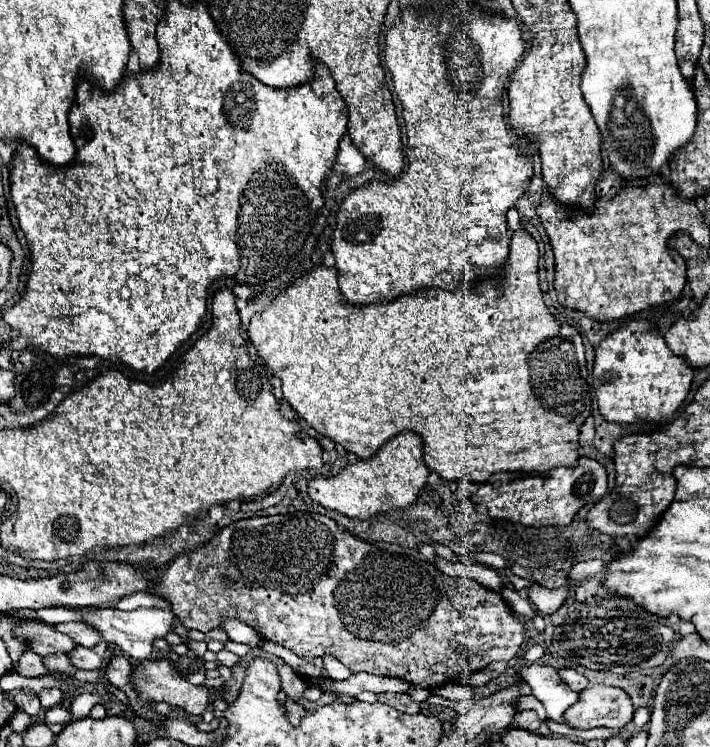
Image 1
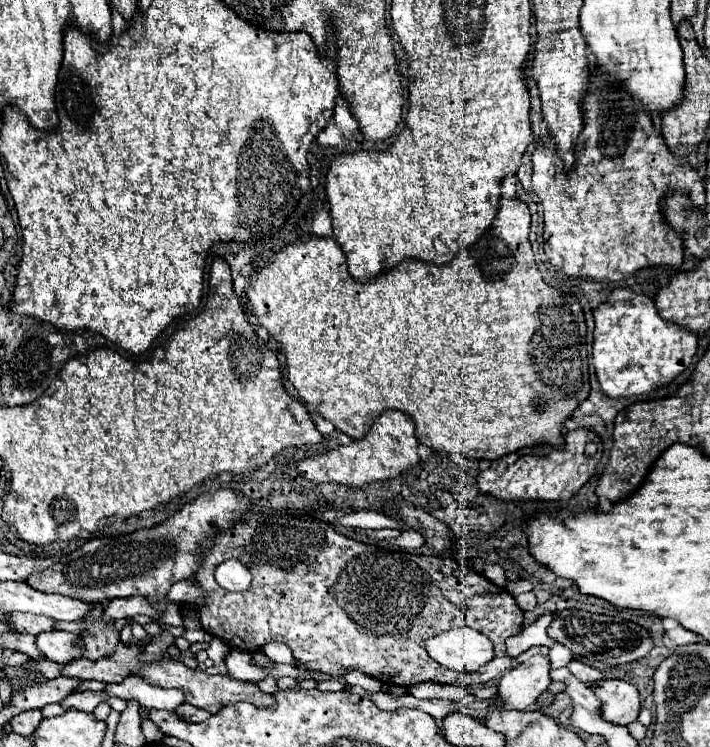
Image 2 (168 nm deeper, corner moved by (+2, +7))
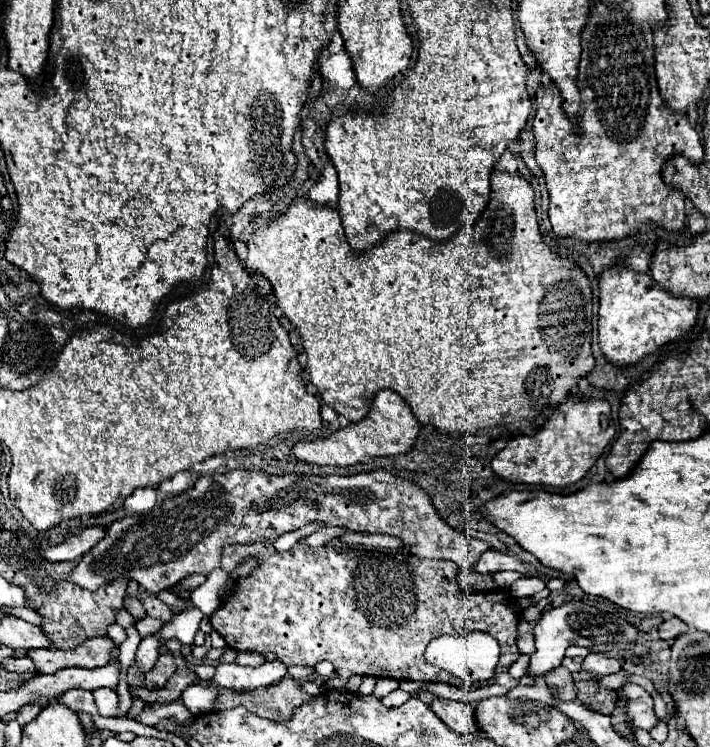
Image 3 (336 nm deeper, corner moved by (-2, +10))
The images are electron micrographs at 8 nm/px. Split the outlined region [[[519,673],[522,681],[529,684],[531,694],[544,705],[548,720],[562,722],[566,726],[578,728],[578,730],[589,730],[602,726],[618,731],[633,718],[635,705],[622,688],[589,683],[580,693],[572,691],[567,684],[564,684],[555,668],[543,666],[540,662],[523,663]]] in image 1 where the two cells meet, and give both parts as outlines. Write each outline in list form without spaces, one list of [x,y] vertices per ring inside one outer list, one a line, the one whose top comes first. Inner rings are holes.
[[[540,662],[536,664],[522,664],[520,668],[520,676],[522,676],[522,681],[527,682],[531,688],[531,694],[535,696],[544,705],[546,709],[546,716],[548,720],[554,722],[562,722],[563,714],[566,712],[567,708],[575,704],[579,697],[579,692],[572,691],[568,688],[567,684],[564,684],[563,679],[558,675],[558,671],[551,666],[543,666]]]
[[[589,683],[585,690],[579,693],[576,703],[564,712],[562,723],[570,728],[578,728],[578,730],[589,730],[602,726],[618,731],[622,726],[631,722],[634,712],[635,705],[622,688]]]

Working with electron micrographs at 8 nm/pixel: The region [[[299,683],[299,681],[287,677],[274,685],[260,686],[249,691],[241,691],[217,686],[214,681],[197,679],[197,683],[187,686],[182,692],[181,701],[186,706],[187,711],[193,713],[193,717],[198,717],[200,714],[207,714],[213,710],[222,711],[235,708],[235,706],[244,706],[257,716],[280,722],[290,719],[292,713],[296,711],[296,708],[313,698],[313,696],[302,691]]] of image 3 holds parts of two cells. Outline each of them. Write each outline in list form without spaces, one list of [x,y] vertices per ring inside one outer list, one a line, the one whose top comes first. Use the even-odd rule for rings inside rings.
[[[287,677],[274,685],[241,691],[217,686],[214,681],[197,679],[197,684],[217,690],[217,698],[214,703],[215,711],[244,706],[257,716],[276,722],[290,719],[296,708],[313,698],[302,691],[299,683],[299,681]]]
[[[197,683],[187,686],[181,694],[182,704],[186,706],[187,711],[193,713],[193,717],[213,711],[216,698],[216,689],[210,689],[206,685],[202,686]]]

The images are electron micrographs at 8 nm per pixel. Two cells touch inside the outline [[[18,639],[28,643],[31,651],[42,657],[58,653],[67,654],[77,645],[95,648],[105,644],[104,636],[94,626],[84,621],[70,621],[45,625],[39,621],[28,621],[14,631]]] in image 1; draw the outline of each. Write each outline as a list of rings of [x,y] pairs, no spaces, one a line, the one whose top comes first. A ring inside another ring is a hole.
[[[28,621],[14,631],[18,639],[28,643],[31,651],[42,657],[58,653],[67,654],[76,648],[77,642],[67,634],[58,632],[53,625],[45,625],[39,621]]]
[[[70,621],[66,623],[58,623],[53,625],[53,628],[67,634],[72,640],[77,642],[79,646],[86,648],[95,648],[105,644],[104,636],[100,630],[96,630],[94,626],[85,624],[84,621]]]

